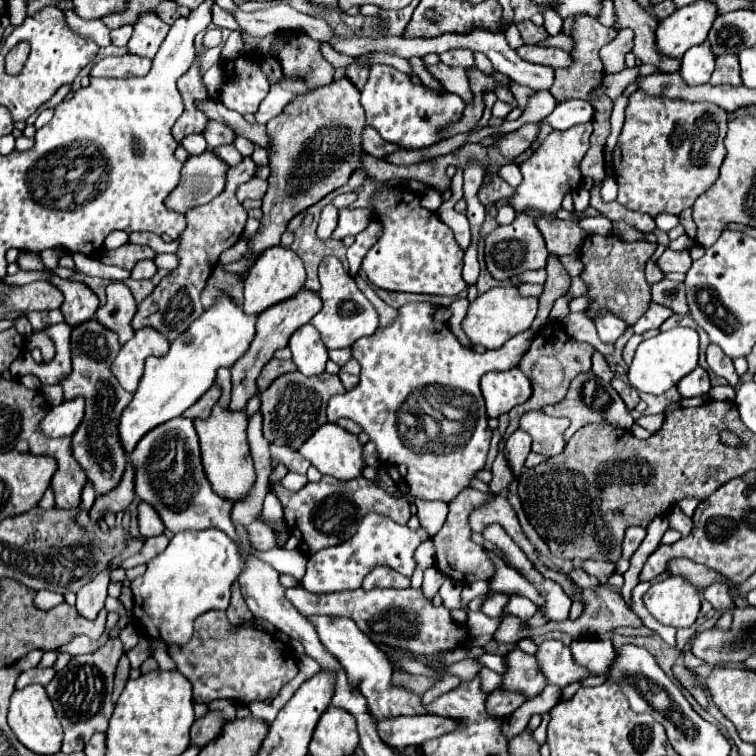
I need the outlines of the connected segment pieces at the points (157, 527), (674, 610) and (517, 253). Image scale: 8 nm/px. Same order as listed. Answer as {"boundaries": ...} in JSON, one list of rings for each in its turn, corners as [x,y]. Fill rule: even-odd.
{"boundaries":[[[[139,502],[139,506],[137,506],[137,518],[139,518],[139,532],[143,536],[147,536],[147,538],[159,536],[165,530],[159,514],[147,502]]],[[[669,576],[653,584],[643,602],[657,622],[673,628],[689,628],[697,620],[701,594],[681,576]]],[[[517,214],[513,224],[499,226],[489,236],[485,236],[485,262],[487,262],[489,272],[497,280],[513,278],[515,274],[519,274],[523,270],[545,268],[547,258],[549,258],[549,250],[543,240],[543,234],[539,232],[535,218],[531,218],[527,214]]]]}

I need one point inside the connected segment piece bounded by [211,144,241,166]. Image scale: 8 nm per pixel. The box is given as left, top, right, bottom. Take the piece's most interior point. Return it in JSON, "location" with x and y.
{"location":[231,155]}

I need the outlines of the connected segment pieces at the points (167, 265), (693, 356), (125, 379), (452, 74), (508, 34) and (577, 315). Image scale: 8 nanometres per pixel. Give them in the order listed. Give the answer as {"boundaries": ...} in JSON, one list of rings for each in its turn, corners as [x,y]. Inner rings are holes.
{"boundaries":[[[[157,254],[153,262],[155,262],[159,268],[165,268],[165,270],[173,270],[173,268],[179,264],[179,260],[177,260],[175,254]]],[[[675,326],[669,332],[659,332],[655,338],[643,340],[635,352],[635,358],[629,366],[629,382],[639,392],[663,394],[673,388],[683,376],[697,368],[699,360],[699,334],[693,328]]],[[[145,326],[143,330],[137,330],[129,342],[121,346],[117,358],[111,364],[111,370],[127,392],[135,392],[139,378],[143,376],[145,358],[163,356],[167,350],[167,338],[163,338],[157,330],[151,330],[151,326]]],[[[437,64],[437,66],[429,66],[429,72],[449,90],[449,92],[455,92],[457,96],[465,100],[471,98],[471,90],[469,90],[469,82],[467,82],[467,76],[465,76],[465,70],[461,68],[449,68],[445,64]]],[[[515,23],[511,24],[504,34],[509,46],[513,49],[517,49],[524,44]]],[[[570,312],[562,321],[563,328],[569,336],[573,336],[580,342],[587,342],[591,344],[597,351],[604,356],[610,355],[614,347],[610,344],[601,342],[597,336],[597,330],[593,321],[583,312]]]]}

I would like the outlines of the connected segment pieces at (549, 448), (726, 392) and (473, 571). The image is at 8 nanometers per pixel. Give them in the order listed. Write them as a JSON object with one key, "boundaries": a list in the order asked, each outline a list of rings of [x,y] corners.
{"boundaries":[[[[533,410],[533,412],[523,414],[523,418],[519,420],[519,428],[531,434],[533,452],[557,456],[559,452],[563,452],[563,446],[565,446],[563,432],[569,428],[569,420],[553,418],[553,416],[543,414],[541,410]]],[[[715,386],[709,390],[709,398],[713,400],[733,400],[735,398],[735,388],[733,386]]],[[[467,488],[461,490],[461,494],[457,494],[455,502],[450,502],[448,507],[448,515],[445,524],[441,530],[431,538],[435,548],[435,566],[449,576],[455,582],[467,584],[467,582],[475,582],[475,580],[489,580],[493,574],[493,566],[489,562],[489,556],[483,552],[481,546],[477,546],[475,542],[471,542],[471,528],[469,526],[469,514],[471,508],[477,508],[479,504],[483,504],[487,500],[485,492],[479,492],[475,488]]]]}

